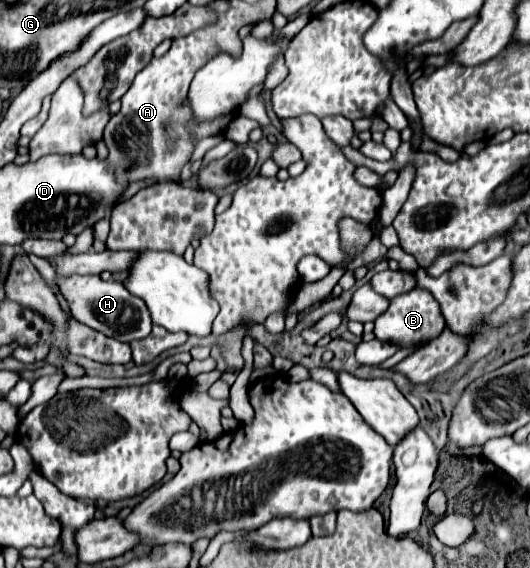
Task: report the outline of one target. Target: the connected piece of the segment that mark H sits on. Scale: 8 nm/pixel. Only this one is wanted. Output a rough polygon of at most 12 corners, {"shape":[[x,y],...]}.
{"shape":[[98,275],[58,277],[72,317],[124,343],[150,335],[140,297]]}

